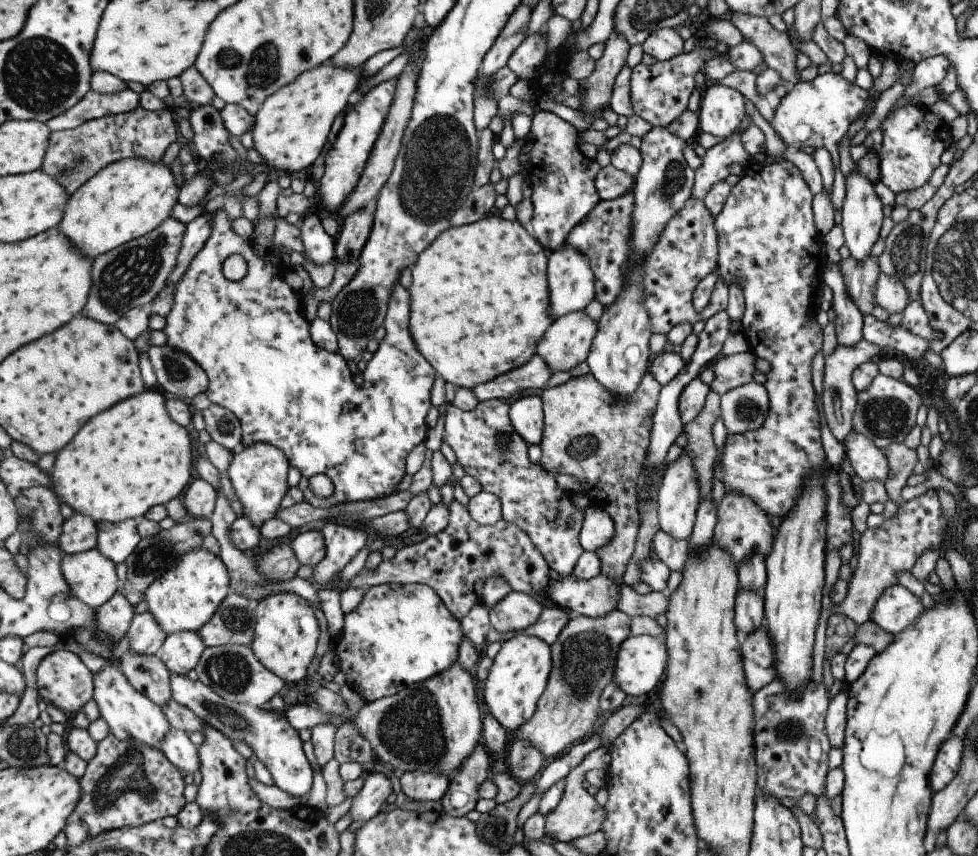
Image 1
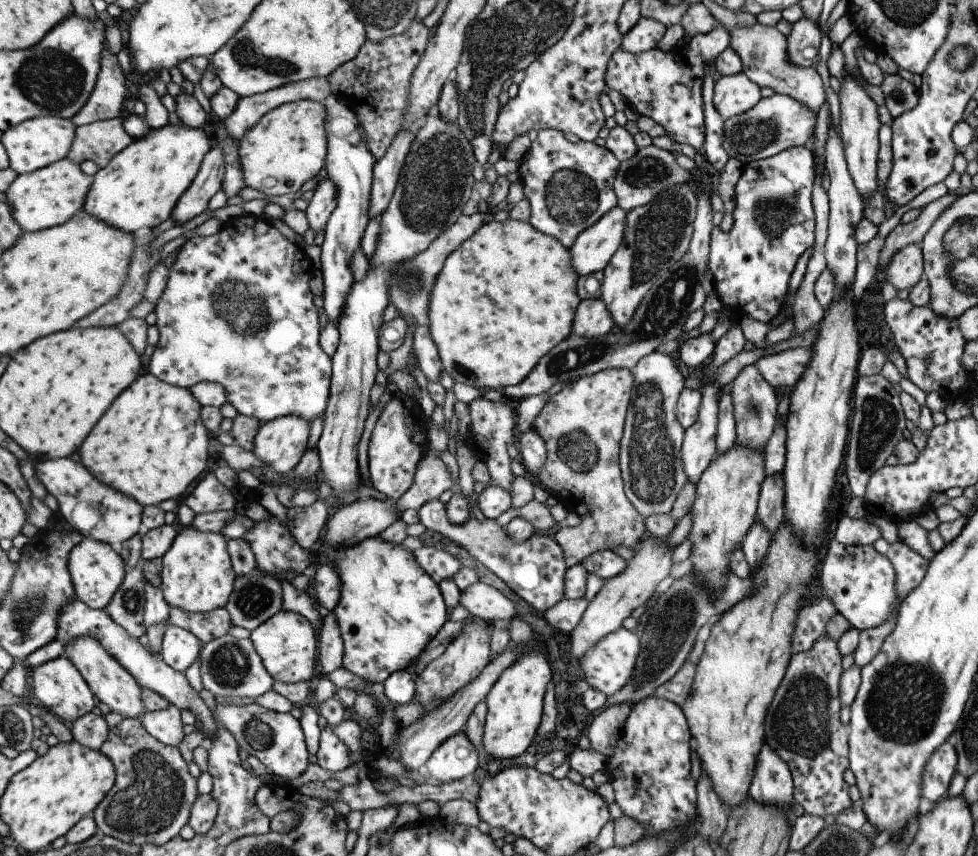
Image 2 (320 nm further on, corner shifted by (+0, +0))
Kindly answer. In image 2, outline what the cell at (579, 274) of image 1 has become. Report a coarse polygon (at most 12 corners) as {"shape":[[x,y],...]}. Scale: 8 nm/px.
{"shape":[[615,205],[569,248],[579,277],[602,271],[620,245],[626,211]]}

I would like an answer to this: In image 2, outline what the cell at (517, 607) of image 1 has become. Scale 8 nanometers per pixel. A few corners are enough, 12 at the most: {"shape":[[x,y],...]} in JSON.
{"shape":[[477,581],[459,591],[471,617],[512,619],[515,601]]}

